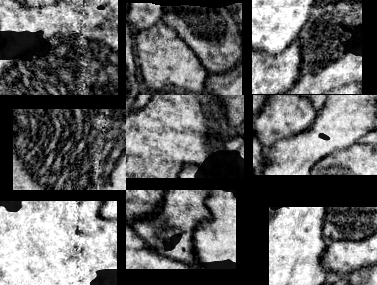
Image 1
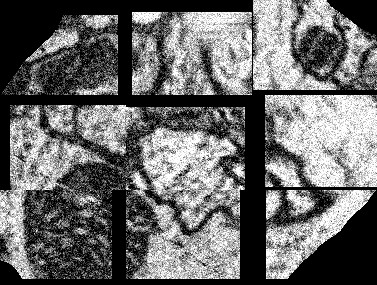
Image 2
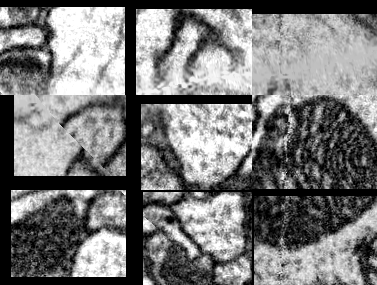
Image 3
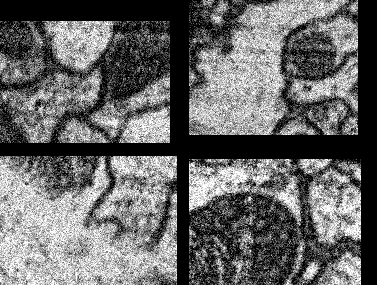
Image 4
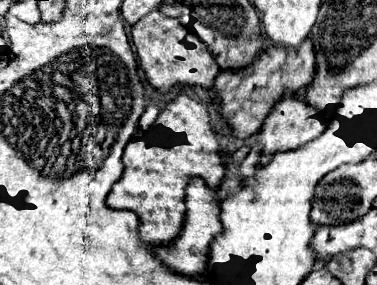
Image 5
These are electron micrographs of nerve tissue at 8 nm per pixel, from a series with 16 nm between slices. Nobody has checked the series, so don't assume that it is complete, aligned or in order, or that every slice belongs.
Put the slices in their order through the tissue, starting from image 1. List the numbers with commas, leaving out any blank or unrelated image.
1, 4, 5, 2, 3

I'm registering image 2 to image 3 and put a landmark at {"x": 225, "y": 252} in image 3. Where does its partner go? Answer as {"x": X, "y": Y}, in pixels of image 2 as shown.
{"x": 85, "y": 118}

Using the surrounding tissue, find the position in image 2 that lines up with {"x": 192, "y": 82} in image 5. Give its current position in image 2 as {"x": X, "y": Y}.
{"x": 133, "y": 124}

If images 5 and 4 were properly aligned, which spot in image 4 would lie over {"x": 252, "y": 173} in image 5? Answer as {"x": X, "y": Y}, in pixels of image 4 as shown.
{"x": 221, "y": 22}

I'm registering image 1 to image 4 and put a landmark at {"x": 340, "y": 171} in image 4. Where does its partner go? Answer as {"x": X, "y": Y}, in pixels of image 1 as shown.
{"x": 166, "y": 26}

